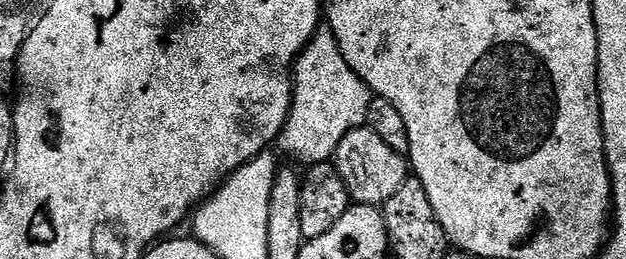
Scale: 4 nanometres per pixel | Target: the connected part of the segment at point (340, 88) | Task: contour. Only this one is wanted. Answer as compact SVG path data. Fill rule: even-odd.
M320 25L292 68L290 112L282 127L280 144L305 165L330 163L340 141L352 129L367 126L371 98L369 85L344 61L332 29Z

